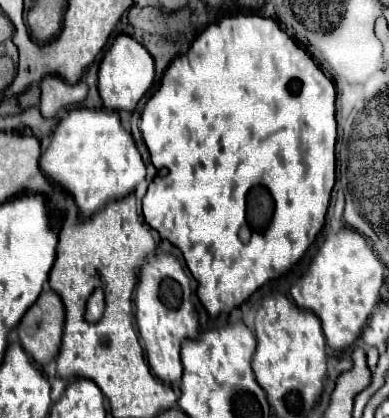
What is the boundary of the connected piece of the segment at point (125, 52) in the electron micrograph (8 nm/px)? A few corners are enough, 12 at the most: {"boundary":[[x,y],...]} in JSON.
{"boundary":[[119,35],[99,65],[99,95],[133,111],[151,89],[153,57]]}

